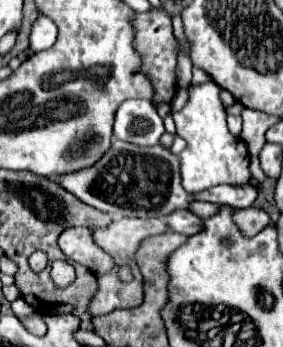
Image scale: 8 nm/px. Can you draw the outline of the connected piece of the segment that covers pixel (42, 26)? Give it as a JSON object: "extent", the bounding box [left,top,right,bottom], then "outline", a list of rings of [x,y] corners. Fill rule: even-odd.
{"extent":[31,17,57,51],"outline":[[[39,17],[31,31],[31,51],[43,51],[49,49],[57,39],[57,25],[49,17]]]}

